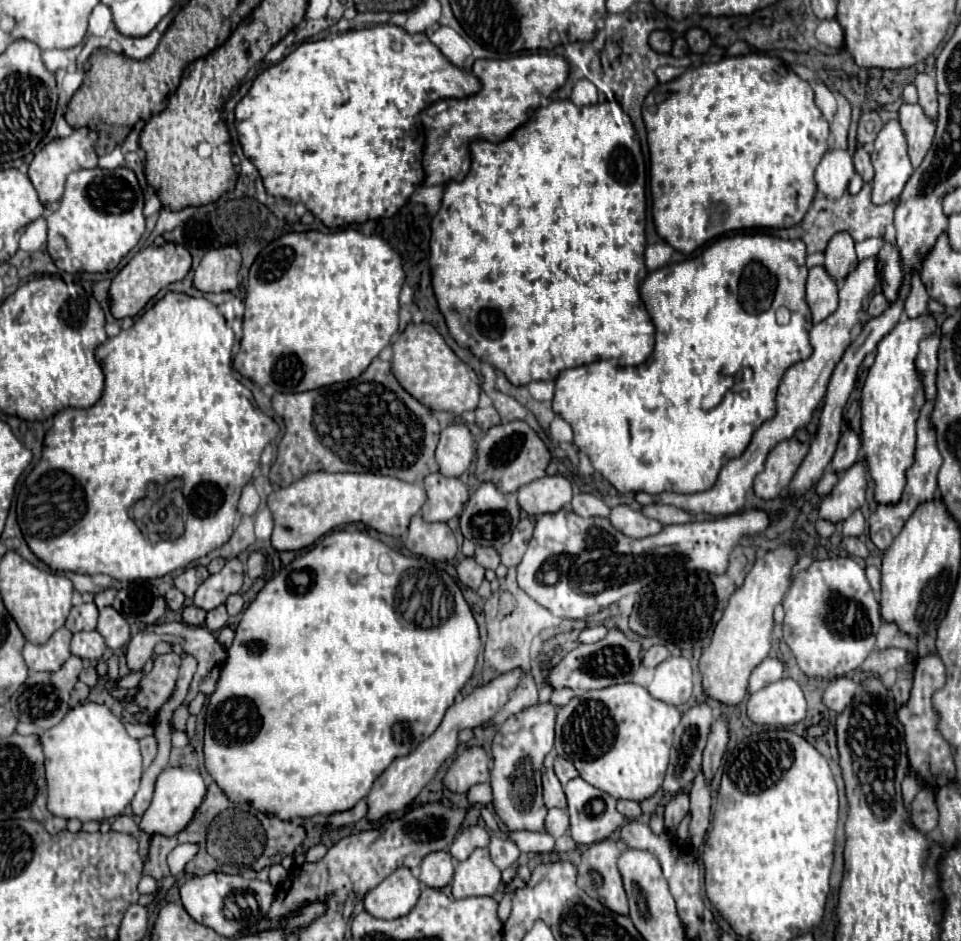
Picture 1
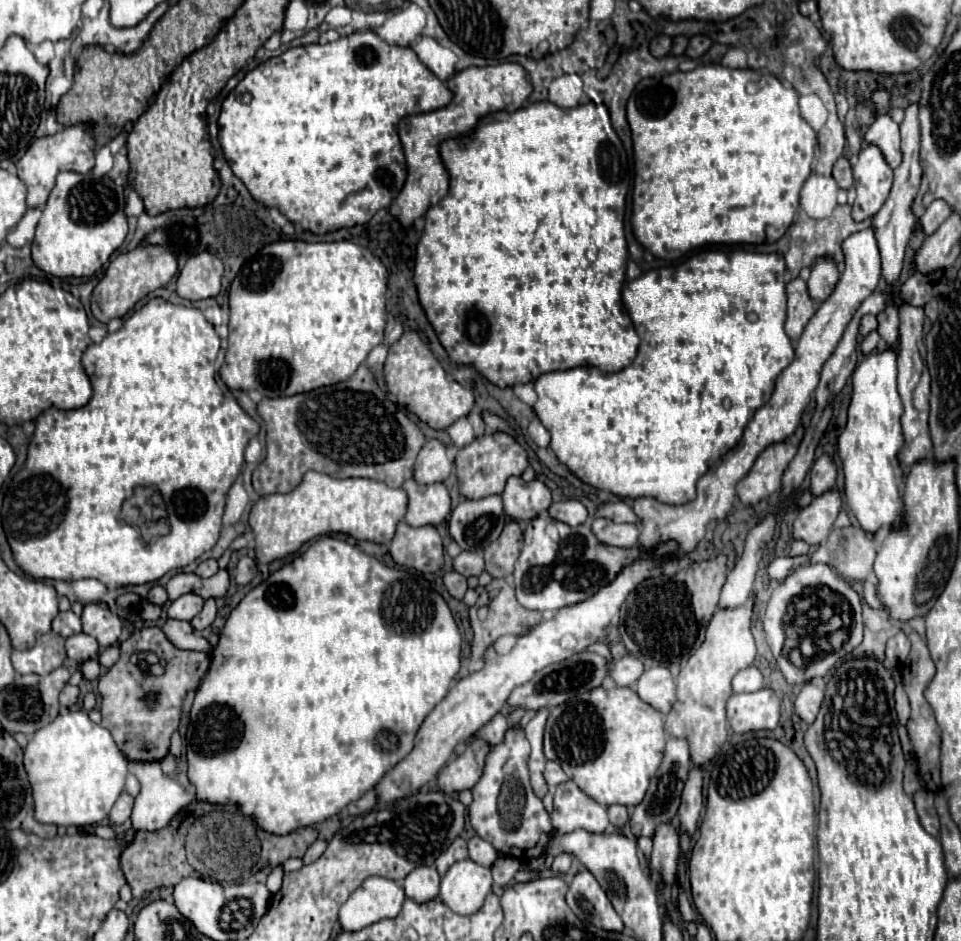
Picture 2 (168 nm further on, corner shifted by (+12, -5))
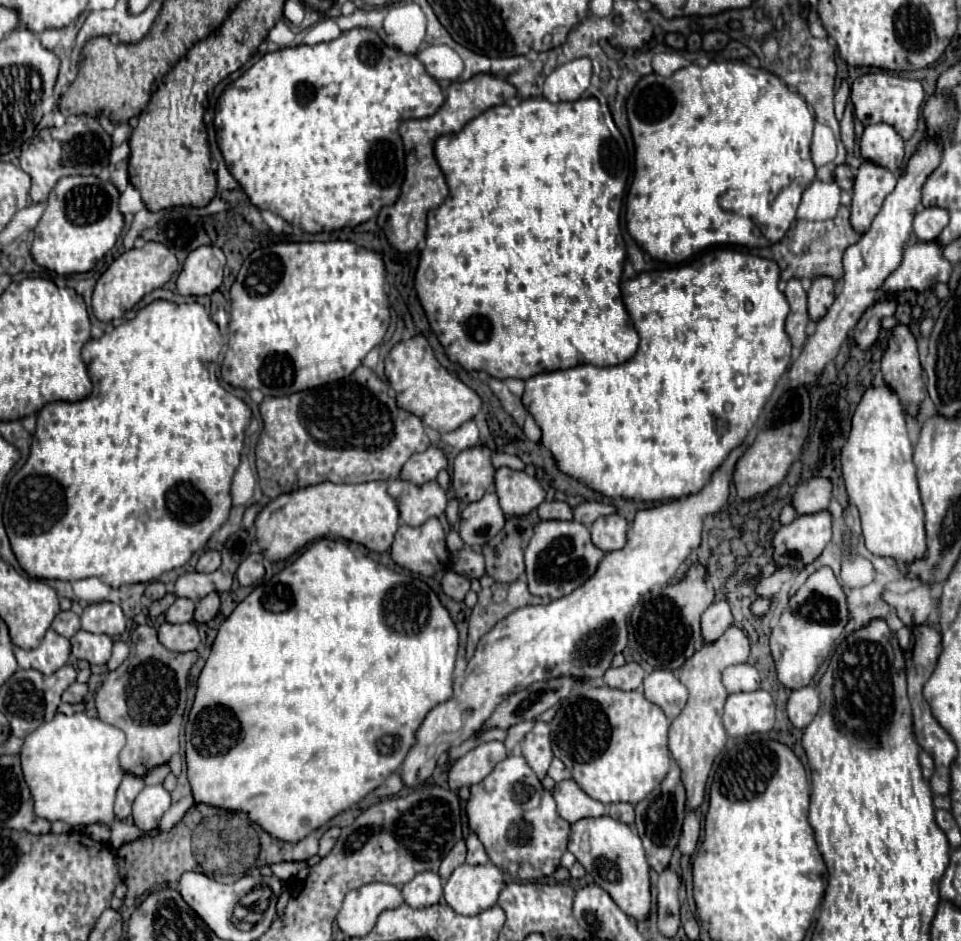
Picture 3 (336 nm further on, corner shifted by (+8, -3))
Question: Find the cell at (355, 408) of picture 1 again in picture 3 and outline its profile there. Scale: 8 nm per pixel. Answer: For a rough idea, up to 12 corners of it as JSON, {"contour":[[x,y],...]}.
{"contour":[[367,366],[265,396],[259,486],[399,478],[421,420]]}

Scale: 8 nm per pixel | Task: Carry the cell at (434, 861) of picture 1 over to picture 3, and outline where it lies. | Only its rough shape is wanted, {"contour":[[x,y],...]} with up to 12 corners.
{"contour":[[421,872],[401,892],[411,908],[439,902],[439,874]]}

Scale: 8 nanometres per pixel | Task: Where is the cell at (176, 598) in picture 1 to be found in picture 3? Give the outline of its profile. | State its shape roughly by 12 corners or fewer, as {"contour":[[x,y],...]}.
{"contour":[[151,582],[145,588],[147,600],[159,600],[165,596],[161,582]]}

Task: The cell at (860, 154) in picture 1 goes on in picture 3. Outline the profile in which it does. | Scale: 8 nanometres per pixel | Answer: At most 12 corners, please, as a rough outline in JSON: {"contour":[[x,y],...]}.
{"contour":[[847,164],[835,168],[841,190],[853,190],[855,176]]}

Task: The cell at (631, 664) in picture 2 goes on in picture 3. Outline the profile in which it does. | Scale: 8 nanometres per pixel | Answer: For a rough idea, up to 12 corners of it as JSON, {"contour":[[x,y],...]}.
{"contour":[[637,662],[609,668],[605,684],[619,690],[637,690],[643,668]]}

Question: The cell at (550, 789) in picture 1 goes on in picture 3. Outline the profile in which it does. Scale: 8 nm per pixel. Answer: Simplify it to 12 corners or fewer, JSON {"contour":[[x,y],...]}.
{"contour":[[537,722],[521,752],[539,780],[553,760],[549,724]]}

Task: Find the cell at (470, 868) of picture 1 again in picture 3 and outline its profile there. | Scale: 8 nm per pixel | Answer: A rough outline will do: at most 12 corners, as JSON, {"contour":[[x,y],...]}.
{"contour":[[461,864],[445,884],[457,914],[497,904],[503,872],[495,864]]}

